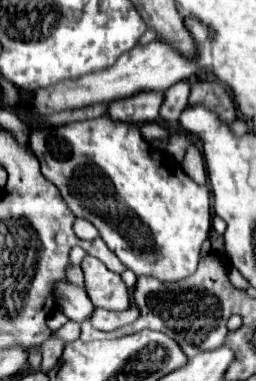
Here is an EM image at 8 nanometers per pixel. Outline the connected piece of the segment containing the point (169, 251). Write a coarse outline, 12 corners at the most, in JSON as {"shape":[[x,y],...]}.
{"shape":[[102,116],[32,128],[42,174],[136,276],[196,270],[210,188]]}

